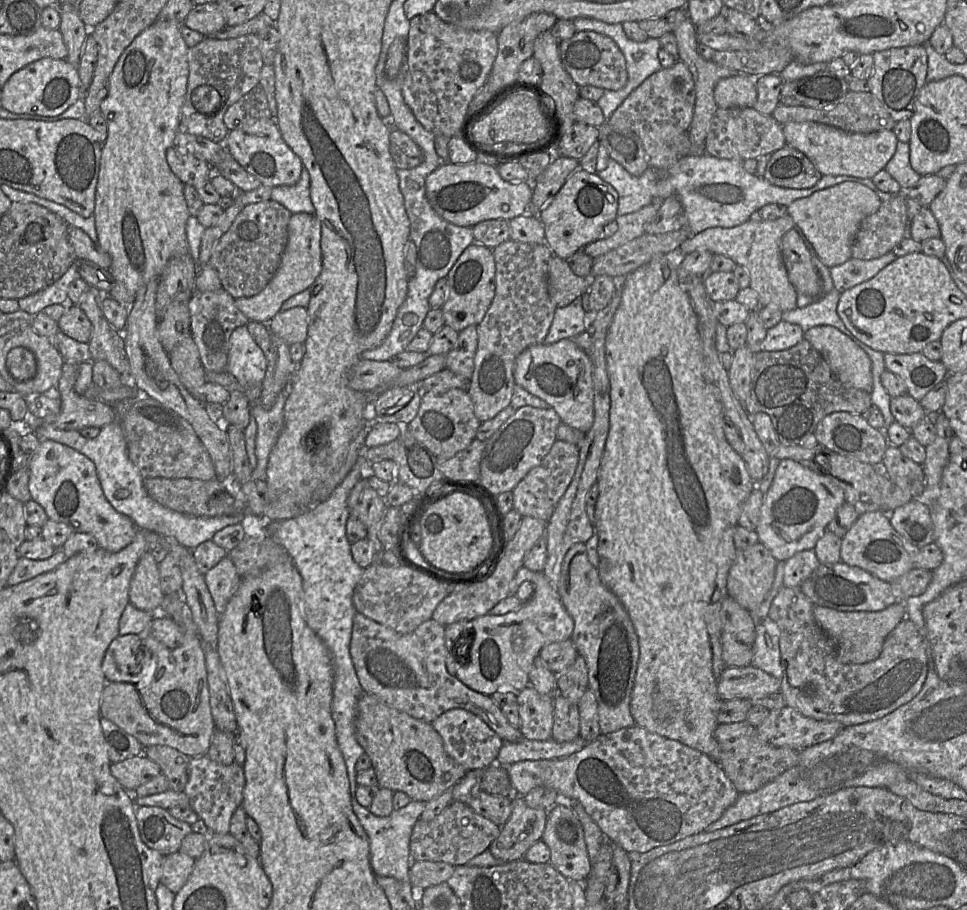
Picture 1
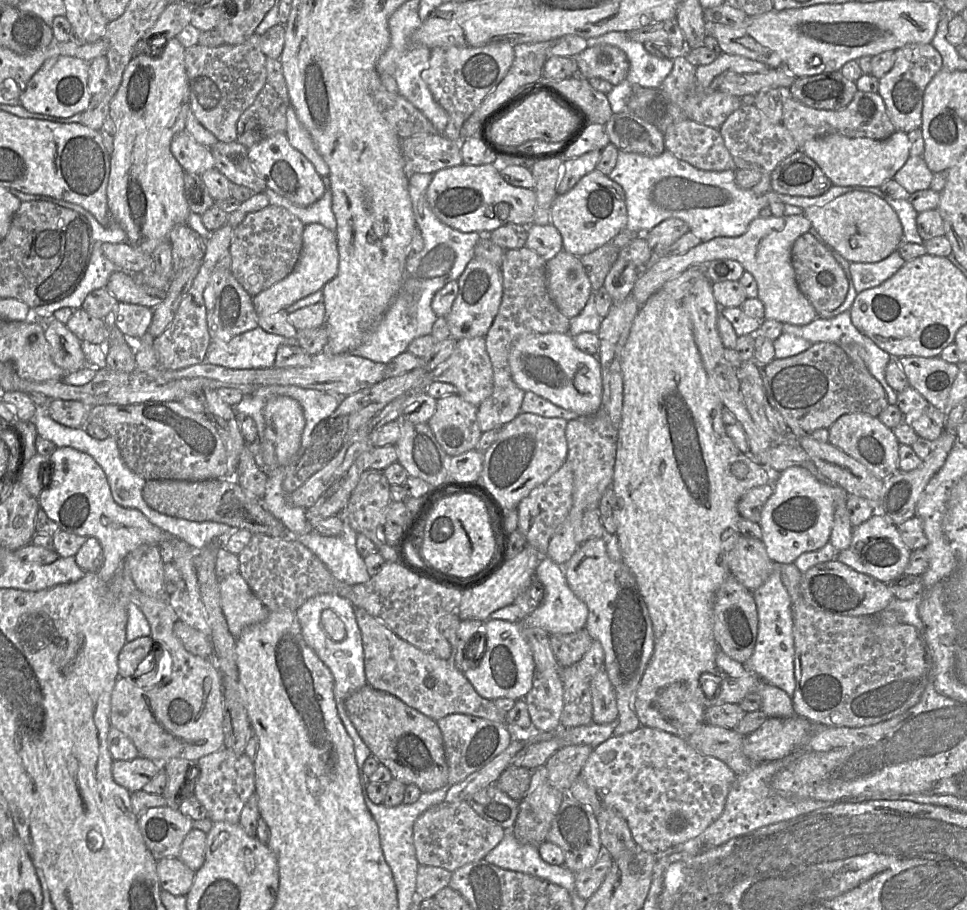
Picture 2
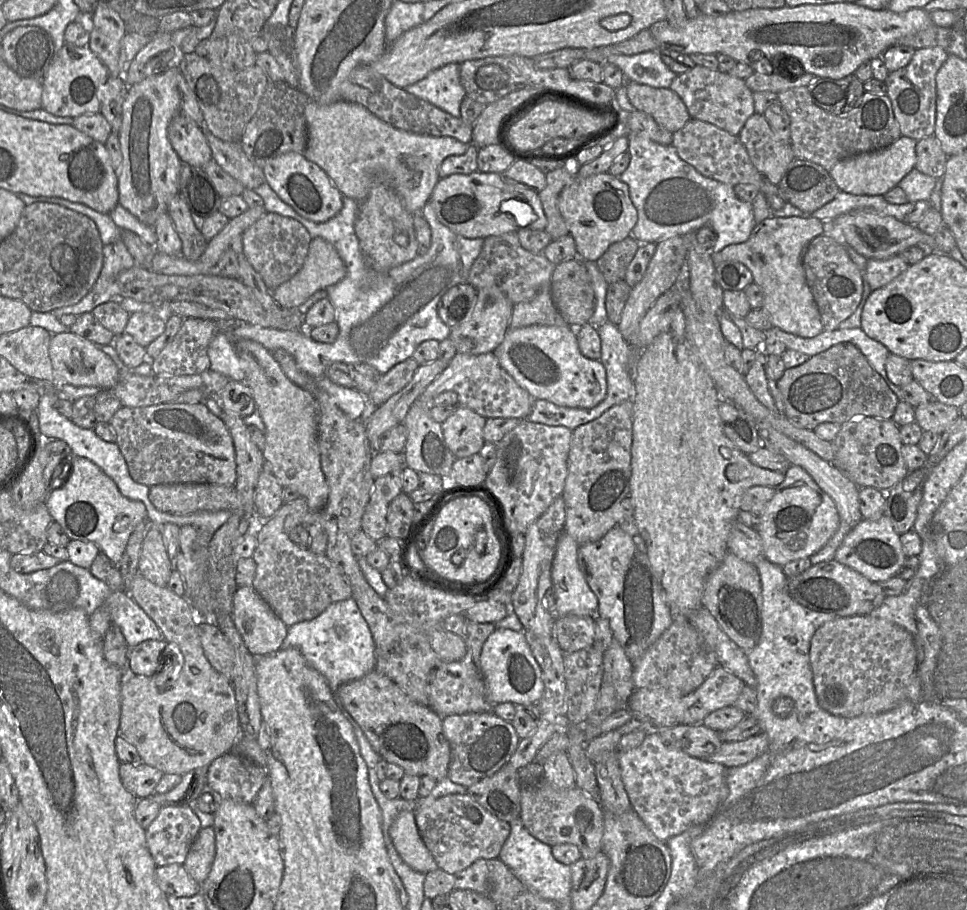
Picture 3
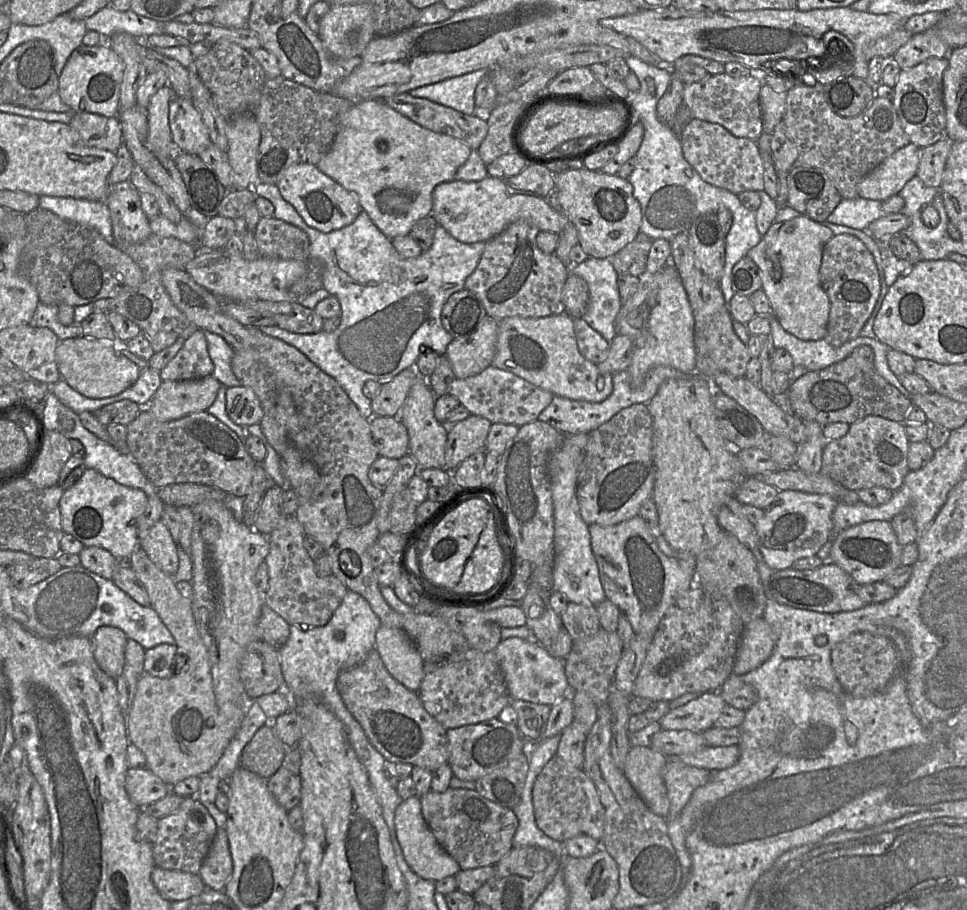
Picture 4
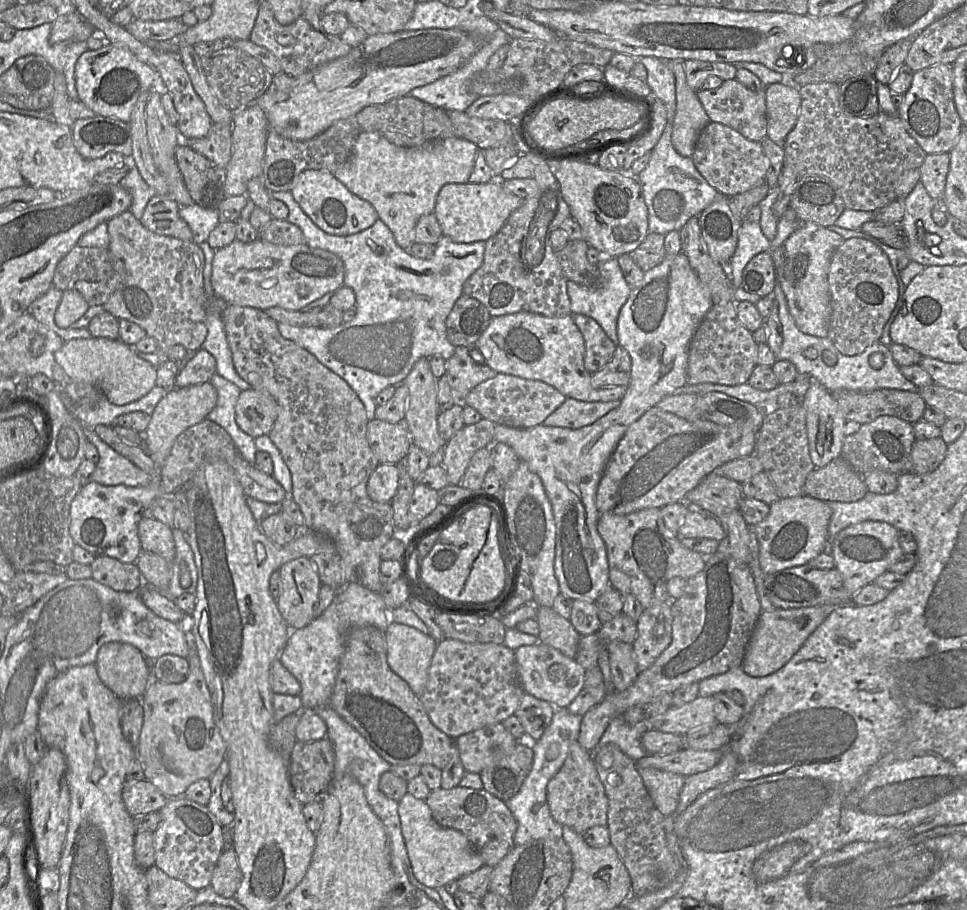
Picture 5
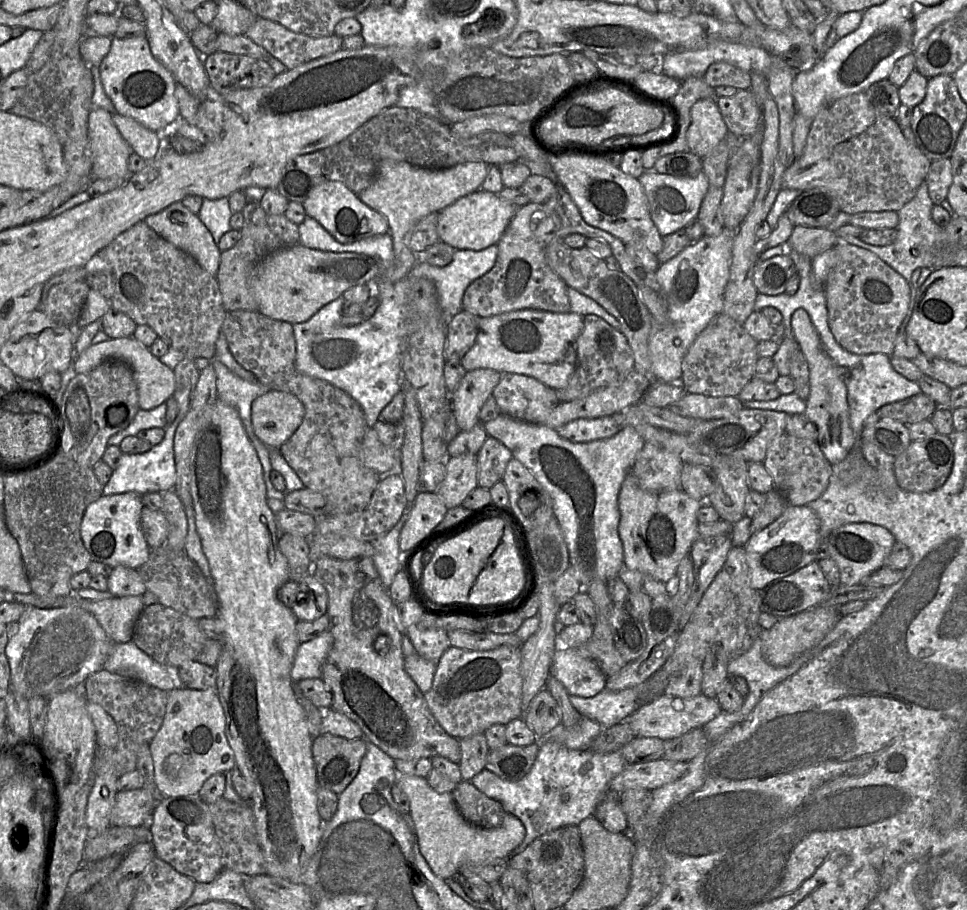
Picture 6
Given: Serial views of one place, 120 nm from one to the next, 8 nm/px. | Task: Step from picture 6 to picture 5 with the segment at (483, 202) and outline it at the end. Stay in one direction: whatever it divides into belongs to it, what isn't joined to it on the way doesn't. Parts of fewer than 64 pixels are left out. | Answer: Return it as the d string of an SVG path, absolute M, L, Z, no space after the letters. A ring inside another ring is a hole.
M497 179L487 183L451 183L444 185L436 199L433 214L442 229L442 234L457 243L487 241L506 223L524 199L506 191Z

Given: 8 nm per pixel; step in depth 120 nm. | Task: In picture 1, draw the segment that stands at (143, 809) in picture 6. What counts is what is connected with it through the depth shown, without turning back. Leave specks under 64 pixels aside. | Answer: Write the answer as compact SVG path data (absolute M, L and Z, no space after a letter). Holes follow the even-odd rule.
M145 754L111 763L110 771L128 792L135 791L161 773L159 765Z

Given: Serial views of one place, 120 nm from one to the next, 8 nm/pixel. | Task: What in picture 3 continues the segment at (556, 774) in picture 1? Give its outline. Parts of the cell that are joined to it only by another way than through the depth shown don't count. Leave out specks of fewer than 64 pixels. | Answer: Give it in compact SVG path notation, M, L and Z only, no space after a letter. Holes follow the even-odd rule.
M659 731L647 733L640 746L620 752L619 761L623 784L633 810L663 842L693 826L709 823L728 794L728 768L692 757L666 744Z

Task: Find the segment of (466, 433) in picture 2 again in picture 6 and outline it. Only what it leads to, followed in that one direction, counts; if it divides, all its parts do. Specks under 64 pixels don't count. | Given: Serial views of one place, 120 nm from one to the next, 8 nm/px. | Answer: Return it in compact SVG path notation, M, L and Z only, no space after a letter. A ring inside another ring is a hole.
M474 454L447 456L445 479L436 493L447 508L462 506L465 498L478 487L478 458Z

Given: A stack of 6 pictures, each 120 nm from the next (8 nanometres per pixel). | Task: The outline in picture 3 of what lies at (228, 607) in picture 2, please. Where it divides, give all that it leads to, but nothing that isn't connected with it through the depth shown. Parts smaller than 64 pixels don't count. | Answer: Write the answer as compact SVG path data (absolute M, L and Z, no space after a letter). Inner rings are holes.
M253 586L237 587L233 594L232 617L252 655L269 655L282 648L288 626L259 596Z

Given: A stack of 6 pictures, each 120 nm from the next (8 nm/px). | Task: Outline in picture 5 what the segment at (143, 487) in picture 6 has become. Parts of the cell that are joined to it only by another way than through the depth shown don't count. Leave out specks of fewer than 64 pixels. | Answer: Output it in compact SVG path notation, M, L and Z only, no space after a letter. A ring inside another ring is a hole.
M85 428L85 435L99 452L93 480L105 486L148 486L150 475L104 442L94 430Z

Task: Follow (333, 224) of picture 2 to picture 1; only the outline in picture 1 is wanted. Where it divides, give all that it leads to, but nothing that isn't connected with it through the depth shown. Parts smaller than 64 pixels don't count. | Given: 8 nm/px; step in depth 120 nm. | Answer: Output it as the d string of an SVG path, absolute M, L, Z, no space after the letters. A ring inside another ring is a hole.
M303 167L299 181L294 185L280 185L272 188L270 200L287 208L292 214L305 212L315 214L310 197L310 176Z

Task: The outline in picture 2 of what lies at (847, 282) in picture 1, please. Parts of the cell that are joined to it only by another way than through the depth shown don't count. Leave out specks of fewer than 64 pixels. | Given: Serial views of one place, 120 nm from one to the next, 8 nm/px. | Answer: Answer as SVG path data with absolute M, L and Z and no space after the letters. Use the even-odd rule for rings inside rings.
M897 251L875 263L850 263L849 272L857 293L874 288L892 277L905 263Z

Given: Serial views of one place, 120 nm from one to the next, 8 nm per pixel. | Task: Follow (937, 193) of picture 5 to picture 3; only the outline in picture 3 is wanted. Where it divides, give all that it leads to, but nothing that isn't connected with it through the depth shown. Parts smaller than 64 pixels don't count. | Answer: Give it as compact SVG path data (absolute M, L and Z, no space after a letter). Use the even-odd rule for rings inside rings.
M934 136L924 137L916 143L915 168L923 174L941 179L945 173L948 155L943 151L940 141Z

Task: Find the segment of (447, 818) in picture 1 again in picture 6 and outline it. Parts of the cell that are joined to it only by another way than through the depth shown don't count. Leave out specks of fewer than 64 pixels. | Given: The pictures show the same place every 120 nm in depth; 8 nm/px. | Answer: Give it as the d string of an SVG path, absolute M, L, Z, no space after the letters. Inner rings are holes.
M470 781L460 782L451 793L457 810L469 823L490 829L503 822L507 812L502 804L480 792Z

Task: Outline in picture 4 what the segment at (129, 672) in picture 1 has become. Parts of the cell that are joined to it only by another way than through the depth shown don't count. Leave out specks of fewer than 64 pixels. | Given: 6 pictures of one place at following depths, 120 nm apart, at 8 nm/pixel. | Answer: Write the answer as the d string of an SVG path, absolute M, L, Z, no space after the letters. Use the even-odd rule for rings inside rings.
M163 643L145 651L145 674L168 678L179 674L185 668L187 668L186 660L176 645Z

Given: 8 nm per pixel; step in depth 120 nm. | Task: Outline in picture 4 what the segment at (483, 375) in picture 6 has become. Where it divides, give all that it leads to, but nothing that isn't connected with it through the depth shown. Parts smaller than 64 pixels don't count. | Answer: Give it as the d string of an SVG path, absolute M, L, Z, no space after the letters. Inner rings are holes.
M487 315L472 334L453 338L449 343L446 355L457 378L477 375L492 364L498 325L497 320Z

